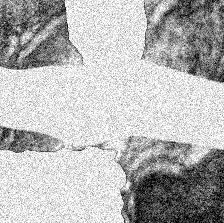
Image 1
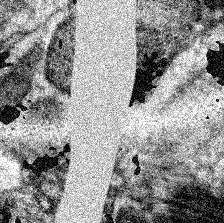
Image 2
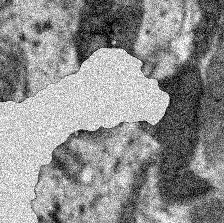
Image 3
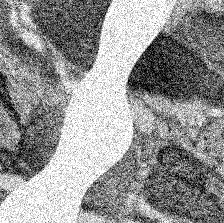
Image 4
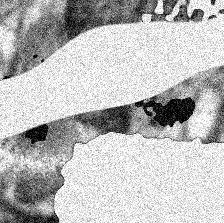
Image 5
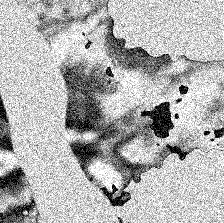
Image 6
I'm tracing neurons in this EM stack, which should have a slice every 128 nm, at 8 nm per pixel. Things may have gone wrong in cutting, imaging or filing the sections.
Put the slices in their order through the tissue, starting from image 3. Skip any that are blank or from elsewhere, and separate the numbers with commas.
3, 4, 5, 1, 2, 6

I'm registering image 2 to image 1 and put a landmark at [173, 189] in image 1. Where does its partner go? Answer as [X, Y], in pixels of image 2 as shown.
[219, 183]

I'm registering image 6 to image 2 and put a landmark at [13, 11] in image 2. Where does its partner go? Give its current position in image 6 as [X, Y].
[56, 0]

